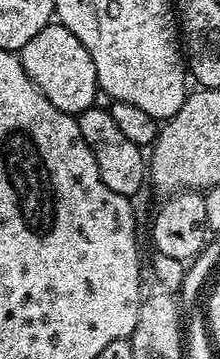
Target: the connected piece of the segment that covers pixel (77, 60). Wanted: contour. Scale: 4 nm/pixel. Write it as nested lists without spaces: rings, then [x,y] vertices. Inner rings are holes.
[[[54,21],[50,26],[40,29],[40,33],[36,33],[36,37],[32,37],[32,41],[22,47],[20,58],[24,73],[28,73],[40,93],[44,93],[44,97],[48,97],[48,101],[52,101],[56,109],[77,117],[94,106],[94,98],[100,89],[96,65],[92,65],[88,49],[80,45],[80,37],[76,37],[76,33],[72,33],[61,23]]]

